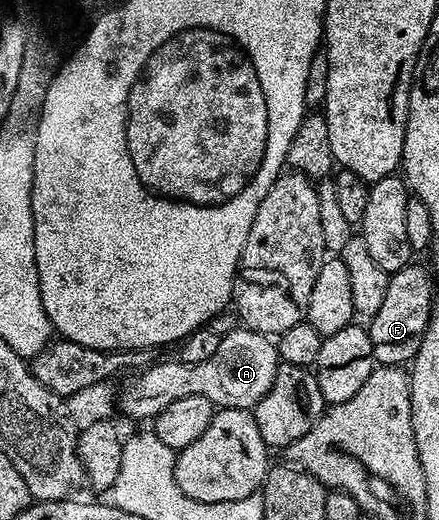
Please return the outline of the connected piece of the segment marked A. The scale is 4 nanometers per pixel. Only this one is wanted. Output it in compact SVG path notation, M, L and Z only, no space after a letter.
M234 329L224 334L217 345L217 353L209 357L209 361L196 363L160 363L140 370L135 380L118 396L118 404L131 419L154 420L173 401L181 401L181 397L209 397L216 408L246 407L255 408L269 393L273 381L277 377L277 369L281 360L276 347L268 336L259 335L255 331Z

